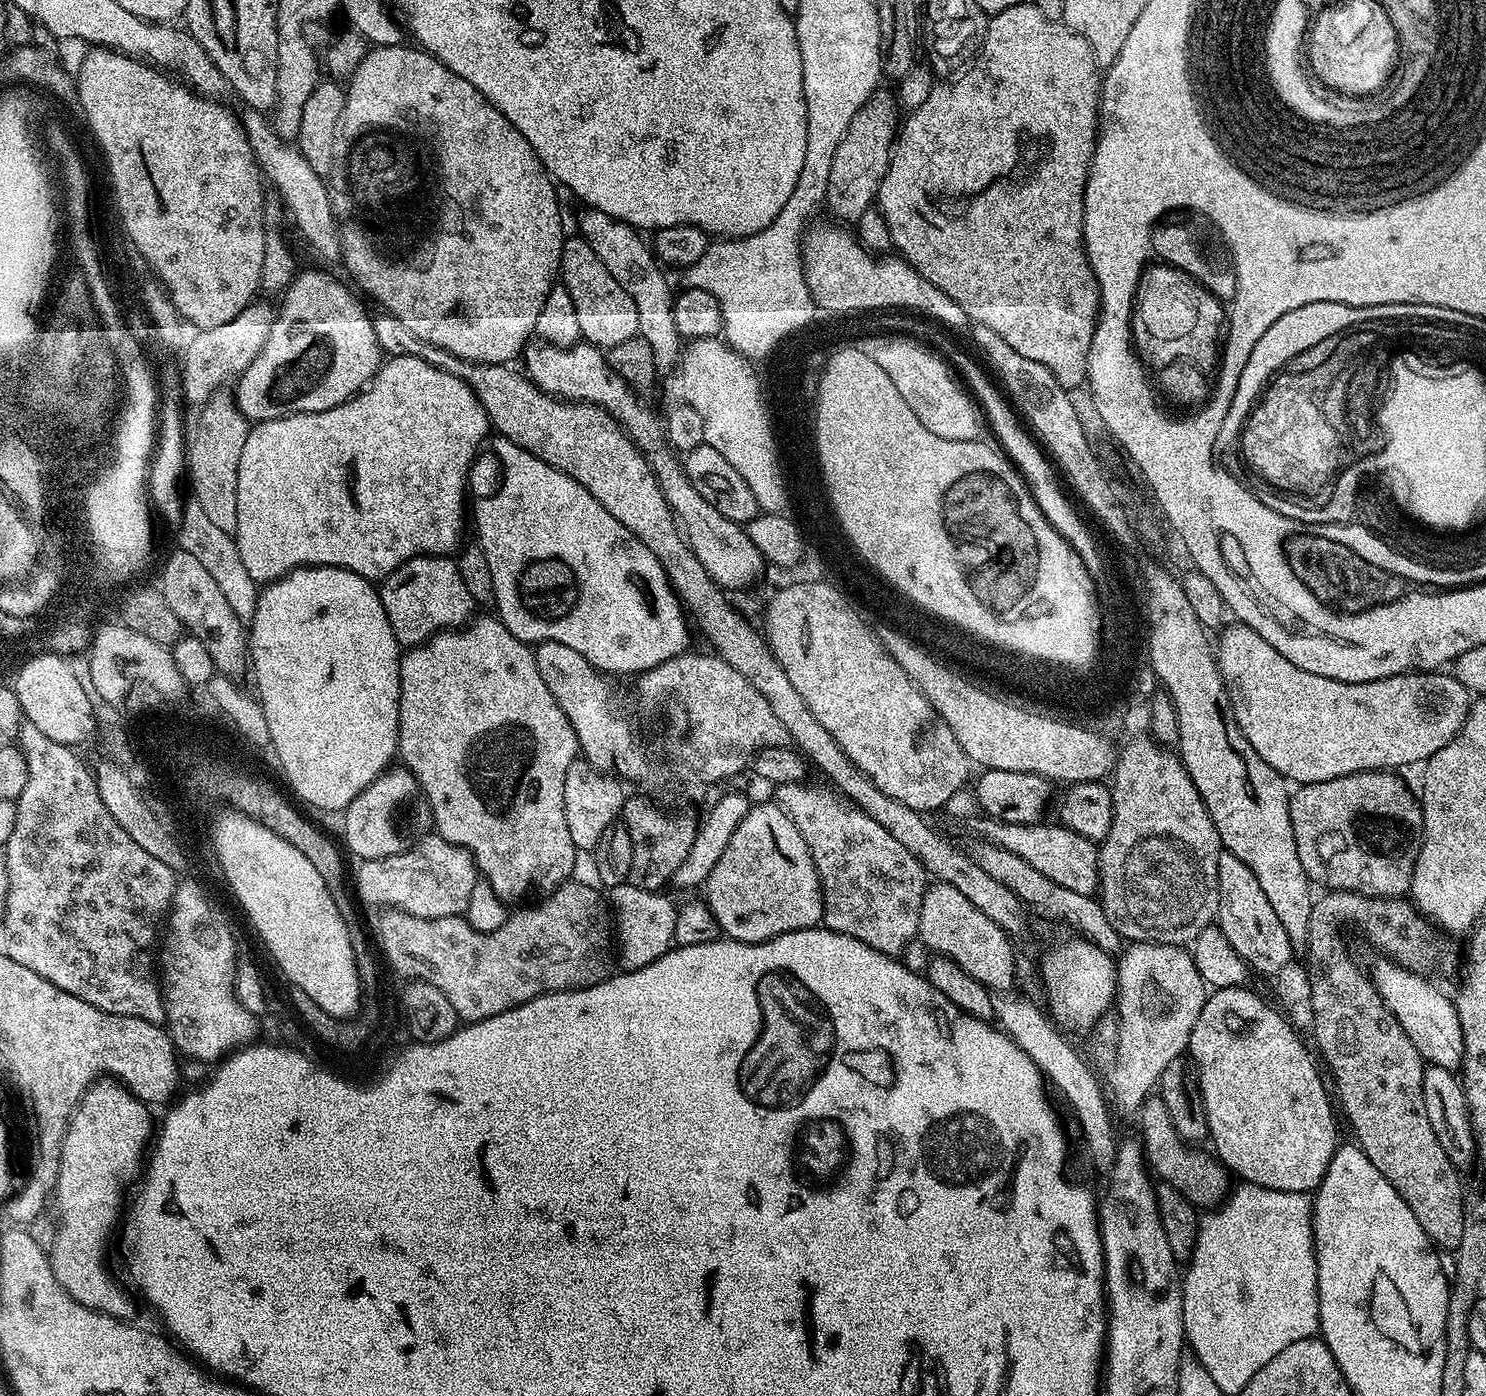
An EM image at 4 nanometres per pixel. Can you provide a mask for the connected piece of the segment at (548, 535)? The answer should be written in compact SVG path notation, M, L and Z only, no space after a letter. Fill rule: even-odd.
M497 435L495 439L491 441L492 452L496 455L501 470L504 471L504 477L501 478L500 485L497 486L493 496L480 496L473 504L471 501L470 516L471 519L472 516L476 519L476 532L480 535L478 545L485 552L487 565L490 566L496 595L494 612L506 626L506 630L510 630L514 638L518 638L523 644L529 646L538 645L543 640L553 640L562 646L570 646L570 650L582 654L586 662L590 662L598 671L605 674L649 672L651 668L670 658L683 656L689 647L688 624L684 621L686 609L680 597L677 596L675 588L668 583L668 576L664 573L660 559L635 534L626 530L626 526L622 526L622 522L618 522L618 518L614 518L614 514L610 514L610 510L606 510L606 506L602 506L602 502L598 502L598 498L590 494L590 490L574 482L574 478L554 470L549 464L542 462L542 458L534 458L534 454L522 450L522 446L510 442L504 436Z

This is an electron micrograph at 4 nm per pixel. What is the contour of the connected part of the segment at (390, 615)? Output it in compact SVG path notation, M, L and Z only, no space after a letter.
M448 556L410 558L384 577L378 591L390 630L394 630L394 638L404 650L425 644L439 632L463 628L474 616L474 603L462 582L457 561Z

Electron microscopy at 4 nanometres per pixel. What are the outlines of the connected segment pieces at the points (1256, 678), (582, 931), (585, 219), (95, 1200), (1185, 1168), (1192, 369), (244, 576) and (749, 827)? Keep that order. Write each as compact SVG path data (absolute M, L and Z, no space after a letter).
M1229 623L1219 633L1219 636L1220 644L1218 640L1218 647L1215 649L1216 663L1219 664L1220 672L1224 675L1224 685L1232 703L1234 718L1238 722L1242 734L1246 734L1246 742L1250 742L1250 746L1254 746L1254 750L1258 750L1258 758L1262 758L1262 762L1274 766L1274 770L1278 770L1280 776L1296 786L1313 784L1314 782L1330 782L1334 778L1342 778L1355 772L1400 770L1403 764L1423 765L1434 754L1438 754L1438 750L1442 750L1442 746L1446 746L1454 739L1458 730L1462 730L1462 726L1468 717L1470 707L1468 688L1462 686L1462 682L1458 682L1455 675L1443 676L1445 673L1440 670L1435 672L1409 670L1400 672L1397 676L1387 676L1386 678L1378 678L1370 682L1358 682L1357 684L1354 682L1338 682L1334 678L1322 678L1322 674L1310 674L1310 670L1298 670L1298 666L1294 666L1294 662L1282 658L1282 654L1278 654L1278 650L1274 650L1274 646L1270 646L1259 634L1254 634L1254 630L1250 630L1244 624Z
M565 882L553 892L547 893L543 897L541 904L536 904L533 908L520 908L511 913L507 922L498 926L498 930L493 932L479 932L474 930L474 926L468 924L464 916L447 916L446 918L418 918L414 914L406 914L397 908L390 908L379 913L380 916L380 948L384 951L384 956L388 959L388 964L400 976L408 976L409 981L423 980L425 984L434 986L446 994L450 1006L454 1006L456 1015L464 1022L475 1022L494 1018L506 1010L514 1010L526 1002L530 1002L539 996L545 996L551 992L569 992L579 988L589 988L595 984L602 983L614 972L614 923L610 915L610 904L602 895L601 890L590 890L590 886L578 886L571 882Z
M597 208L581 209L578 218L579 239L585 240L598 254L598 262L614 274L618 284L622 286L626 294L634 299L638 311L637 335L645 338L653 351L655 366L659 371L664 372L677 365L682 354L682 338L678 334L677 326L674 323L673 302L675 300L674 290L670 288L664 271L657 262L651 247L638 236L637 231L628 224L616 220L608 214L602 213Z
M108 1078L98 1079L86 1089L69 1119L68 1127L64 1130L64 1140L60 1144L60 1165L54 1193L54 1204L56 1200L60 1225L52 1236L52 1248L50 1244L47 1249L54 1278L58 1278L62 1290L66 1290L70 1298L82 1302L82 1306L125 1322L131 1321L132 1315L136 1312L136 1304L132 1301L133 1293L112 1277L112 1272L104 1261L104 1255L108 1252L108 1239L112 1236L112 1227L115 1224L117 1227L126 1204L124 1191L132 1179L135 1181L141 1175L142 1161L145 1159L146 1149L154 1132L154 1120L152 1124L152 1116L144 1104L147 1103L130 1092L124 1084L113 1082Z
M1149 1094L1144 1105L1139 1108L1140 1136L1142 1147L1151 1171L1163 1183L1174 1186L1192 1204L1204 1210L1211 1210L1221 1203L1230 1192L1230 1173L1215 1155L1208 1156L1204 1150L1197 1150L1189 1146L1186 1141L1174 1130L1170 1122L1170 1110L1166 1110L1166 1102L1158 1094Z
M1167 263L1156 264L1145 269L1136 288L1132 313L1133 344L1137 355L1154 376L1156 372L1161 395L1174 404L1196 408L1203 405L1210 394L1207 374L1211 370L1213 373L1216 366L1226 310L1217 296L1195 278Z
M194 498L187 499L183 505L182 519L178 525L179 549L193 555L195 559L212 575L214 582L221 587L226 602L230 603L238 618L245 624L249 623L257 608L259 596L256 582L250 578L246 566L243 565L241 555L233 535L219 529L214 522L203 512L203 507Z
M756 804L749 807L746 818L742 818L726 854L718 858L718 866L710 870L706 885L708 909L714 914L716 924L727 939L761 944L794 930L817 927L824 919L824 891L802 830L792 821L791 815L776 804Z

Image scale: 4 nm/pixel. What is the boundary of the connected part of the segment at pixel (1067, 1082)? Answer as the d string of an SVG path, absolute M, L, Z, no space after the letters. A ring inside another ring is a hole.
M998 994L993 997L993 1002L994 1018L1001 1029L1031 1058L1045 1079L1062 1090L1065 1100L1072 1106L1072 1112L1080 1123L1080 1132L1084 1135L1084 1148L1093 1166L1104 1174L1111 1173L1118 1141L1116 1128L1112 1125L1110 1102L1097 1073L1070 1046L1045 1011L1042 1008L1040 1010L1032 1001L1014 998L1012 994Z

